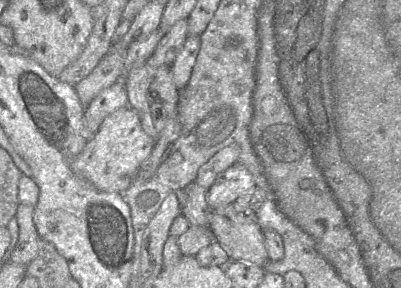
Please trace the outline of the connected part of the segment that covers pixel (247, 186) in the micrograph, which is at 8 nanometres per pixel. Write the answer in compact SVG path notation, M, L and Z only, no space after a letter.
M239 162L220 173L207 191L207 202L212 210L232 204L255 185L253 176Z

